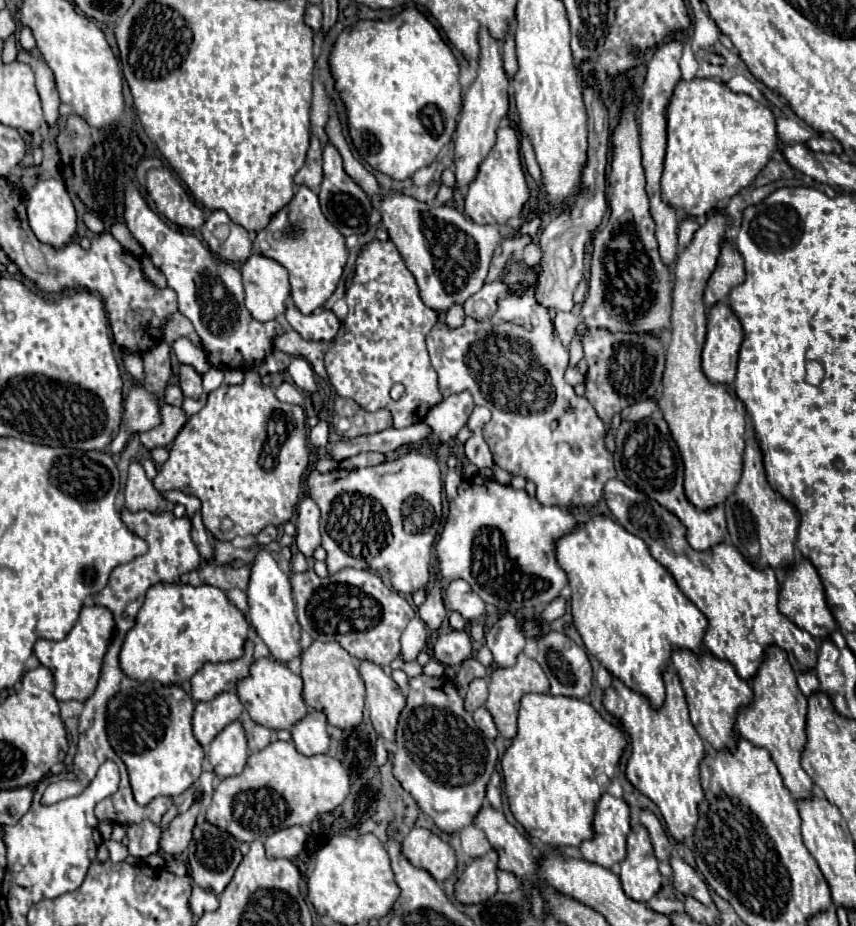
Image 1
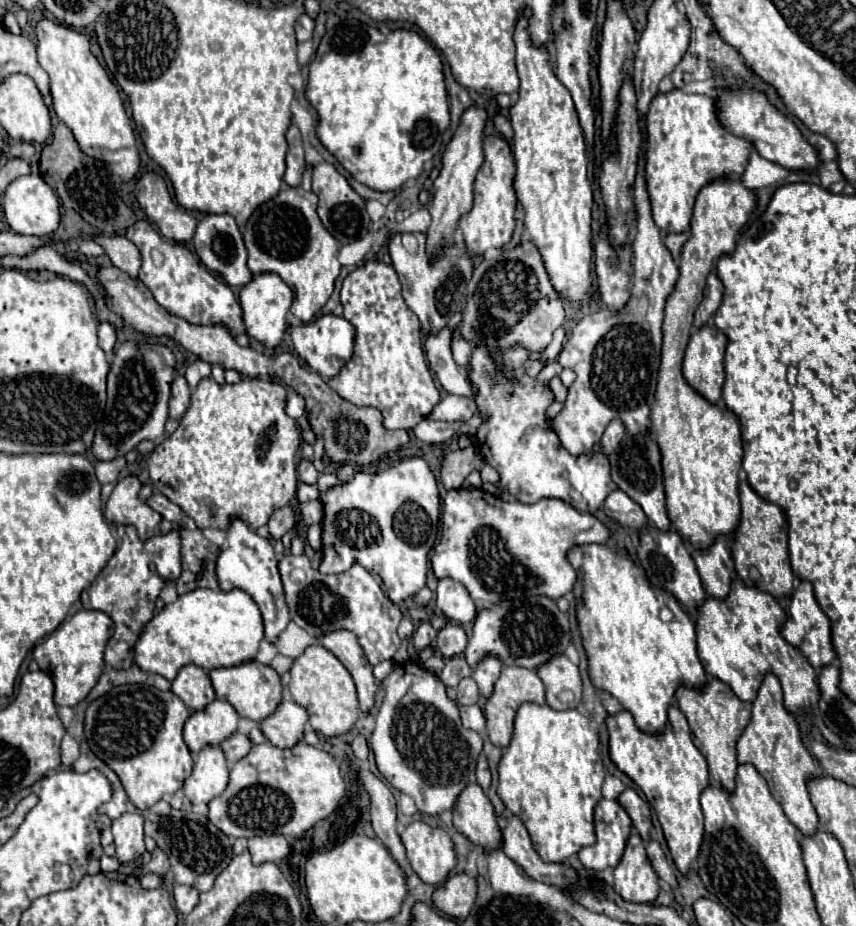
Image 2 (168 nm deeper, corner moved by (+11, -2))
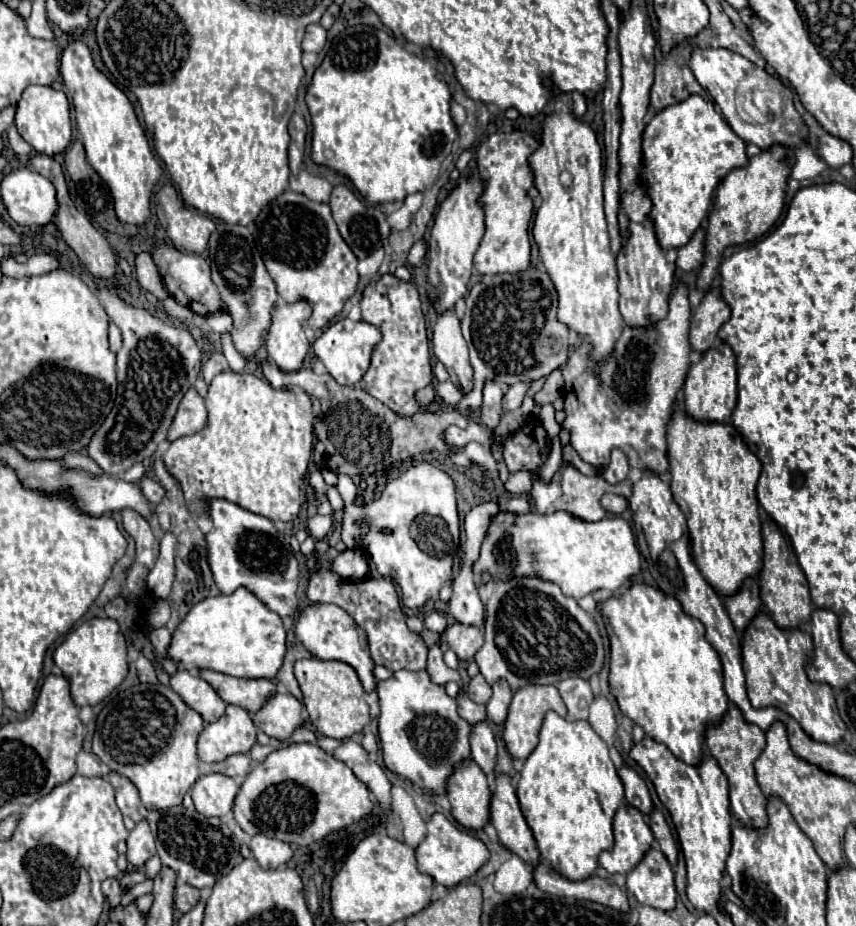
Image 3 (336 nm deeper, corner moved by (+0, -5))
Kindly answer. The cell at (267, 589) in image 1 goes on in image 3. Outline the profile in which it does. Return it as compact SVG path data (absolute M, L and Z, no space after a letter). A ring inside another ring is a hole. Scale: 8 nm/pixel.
M210 499L208 517L214 531L206 535L206 553L216 587L224 595L234 593L238 587L246 587L280 617L294 613L298 609L298 561L290 549L290 543L276 531L272 521L226 499Z

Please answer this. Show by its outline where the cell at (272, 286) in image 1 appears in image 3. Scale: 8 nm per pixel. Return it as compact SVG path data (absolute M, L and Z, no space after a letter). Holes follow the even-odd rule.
M306 301L278 303L272 311L272 327L268 331L266 349L270 359L282 371L298 371L308 353L306 323L312 307Z

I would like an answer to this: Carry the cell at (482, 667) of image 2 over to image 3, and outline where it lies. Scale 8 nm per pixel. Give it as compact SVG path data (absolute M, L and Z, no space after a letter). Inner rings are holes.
M504 679L496 681L492 685L492 689L494 689L494 695L486 703L486 717L488 717L488 721L492 721L496 725L502 725L506 721L506 715L508 715L508 705L512 701L512 691L510 691L508 683L504 683Z

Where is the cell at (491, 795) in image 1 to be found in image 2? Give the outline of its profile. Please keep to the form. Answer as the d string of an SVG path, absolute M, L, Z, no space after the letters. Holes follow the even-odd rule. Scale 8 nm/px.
M479 758L479 764L477 764L477 784L487 792L489 786L491 786L491 772L489 772L489 766L487 766L487 760L485 758Z

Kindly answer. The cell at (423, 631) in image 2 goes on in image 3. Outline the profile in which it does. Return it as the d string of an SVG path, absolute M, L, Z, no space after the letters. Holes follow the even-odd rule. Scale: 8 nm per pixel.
M432 645L430 651L428 651L428 665L426 665L426 671L432 679L432 683L436 685L446 685L448 681L456 681L458 685L462 683L460 681L460 675L456 669L450 669L444 659L442 659L442 651L438 645Z

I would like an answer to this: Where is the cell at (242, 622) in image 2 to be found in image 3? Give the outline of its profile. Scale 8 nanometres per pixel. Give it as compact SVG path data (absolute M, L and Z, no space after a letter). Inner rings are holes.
M240 587L232 595L216 595L206 597L200 603L196 603L186 619L176 627L168 655L178 661L178 669L212 669L234 677L244 679L272 679L276 677L278 669L282 667L286 653L286 629L278 613L270 611L256 595L252 595L248 589Z

